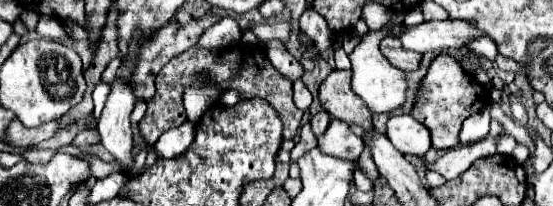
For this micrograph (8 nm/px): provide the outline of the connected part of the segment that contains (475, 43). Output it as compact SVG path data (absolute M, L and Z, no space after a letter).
M478 36L478 38L470 38L466 48L470 48L472 52L478 52L482 56L486 56L488 60L494 60L498 56L498 50L496 50L496 44L488 38L488 36Z

